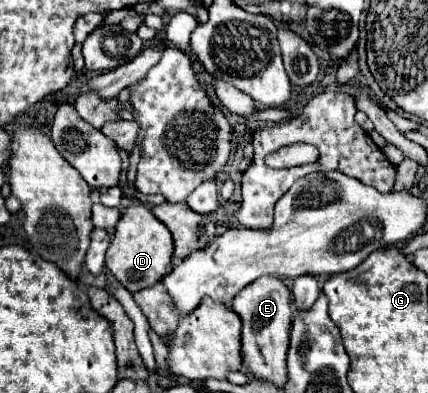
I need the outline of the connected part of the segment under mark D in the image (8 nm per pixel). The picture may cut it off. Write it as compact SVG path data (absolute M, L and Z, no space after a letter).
M133 204L125 208L113 240L111 248L107 250L107 268L109 272L131 292L139 292L143 288L149 288L157 284L167 272L171 272L171 258L173 258L173 240L169 228L159 222L153 212L145 206Z

